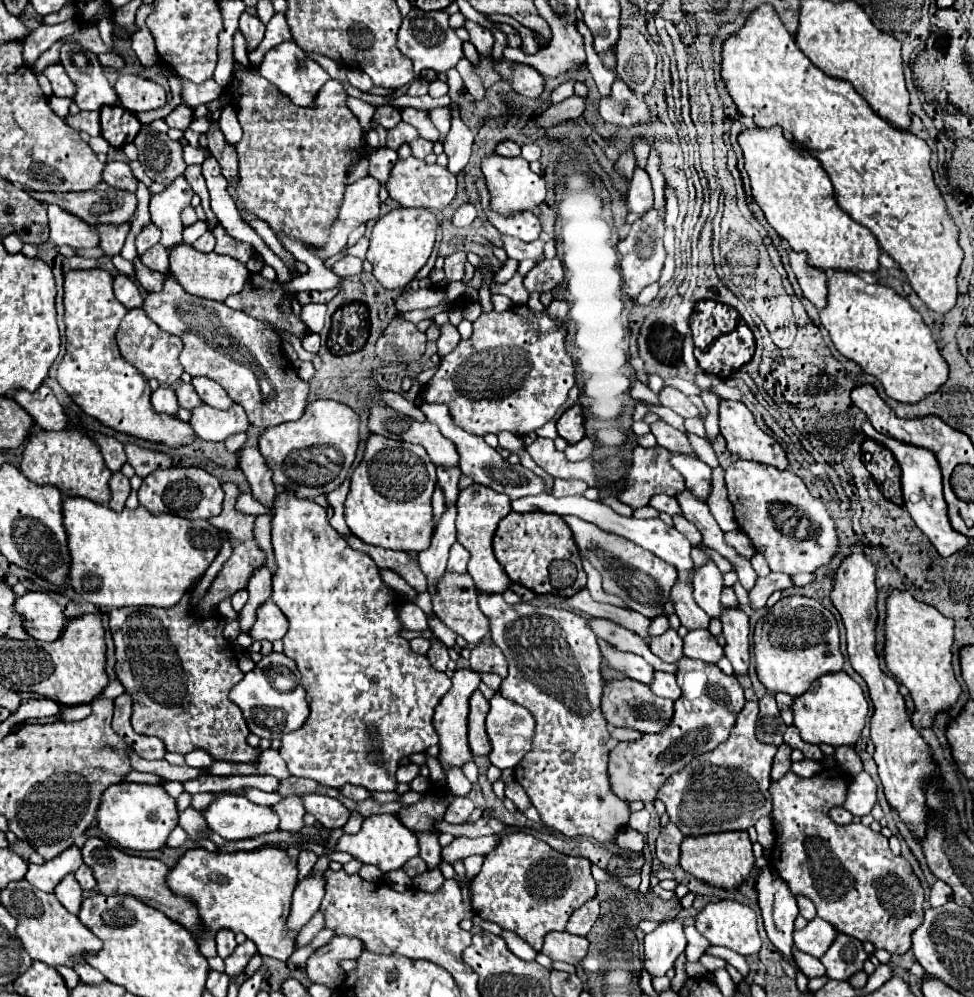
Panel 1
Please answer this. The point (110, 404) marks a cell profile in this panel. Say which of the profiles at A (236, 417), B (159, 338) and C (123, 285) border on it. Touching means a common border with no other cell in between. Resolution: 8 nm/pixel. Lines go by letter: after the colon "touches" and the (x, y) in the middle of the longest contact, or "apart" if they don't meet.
A: touches (192, 428)
B: touches (122, 355)
C: touches (116, 297)

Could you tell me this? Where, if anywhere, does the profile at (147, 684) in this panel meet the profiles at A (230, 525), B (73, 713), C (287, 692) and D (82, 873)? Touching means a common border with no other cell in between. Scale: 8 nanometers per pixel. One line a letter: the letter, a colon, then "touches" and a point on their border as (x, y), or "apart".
A: touches (202, 617)
B: apart
C: touches (237, 705)
D: apart

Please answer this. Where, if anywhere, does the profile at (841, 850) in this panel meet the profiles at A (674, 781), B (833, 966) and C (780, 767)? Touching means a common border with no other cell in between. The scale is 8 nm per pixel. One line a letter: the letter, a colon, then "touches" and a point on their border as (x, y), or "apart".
A: touches (771, 798)
B: touches (851, 936)
C: touches (780, 778)

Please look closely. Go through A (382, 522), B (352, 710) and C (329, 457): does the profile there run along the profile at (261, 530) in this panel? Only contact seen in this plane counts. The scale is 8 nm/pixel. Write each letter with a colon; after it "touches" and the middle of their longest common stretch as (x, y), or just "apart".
A: apart
B: touches (272, 545)
C: apart

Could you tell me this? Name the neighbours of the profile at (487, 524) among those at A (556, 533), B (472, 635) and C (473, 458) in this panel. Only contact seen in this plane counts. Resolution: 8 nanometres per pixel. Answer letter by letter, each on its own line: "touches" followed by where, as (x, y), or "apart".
A: touches (495, 554)
B: touches (473, 582)
C: touches (493, 489)

